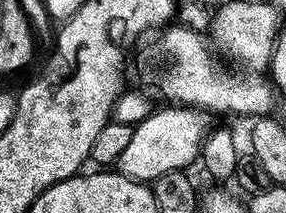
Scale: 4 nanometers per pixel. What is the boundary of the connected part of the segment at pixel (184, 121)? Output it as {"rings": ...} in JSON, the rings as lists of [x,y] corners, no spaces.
{"rings":[[[163,107],[154,111],[133,128],[133,139],[125,146],[125,151],[117,163],[118,172],[134,181],[154,183],[161,175],[174,169],[186,170],[200,160],[203,140],[209,134],[209,120],[206,112],[186,107]]]}

